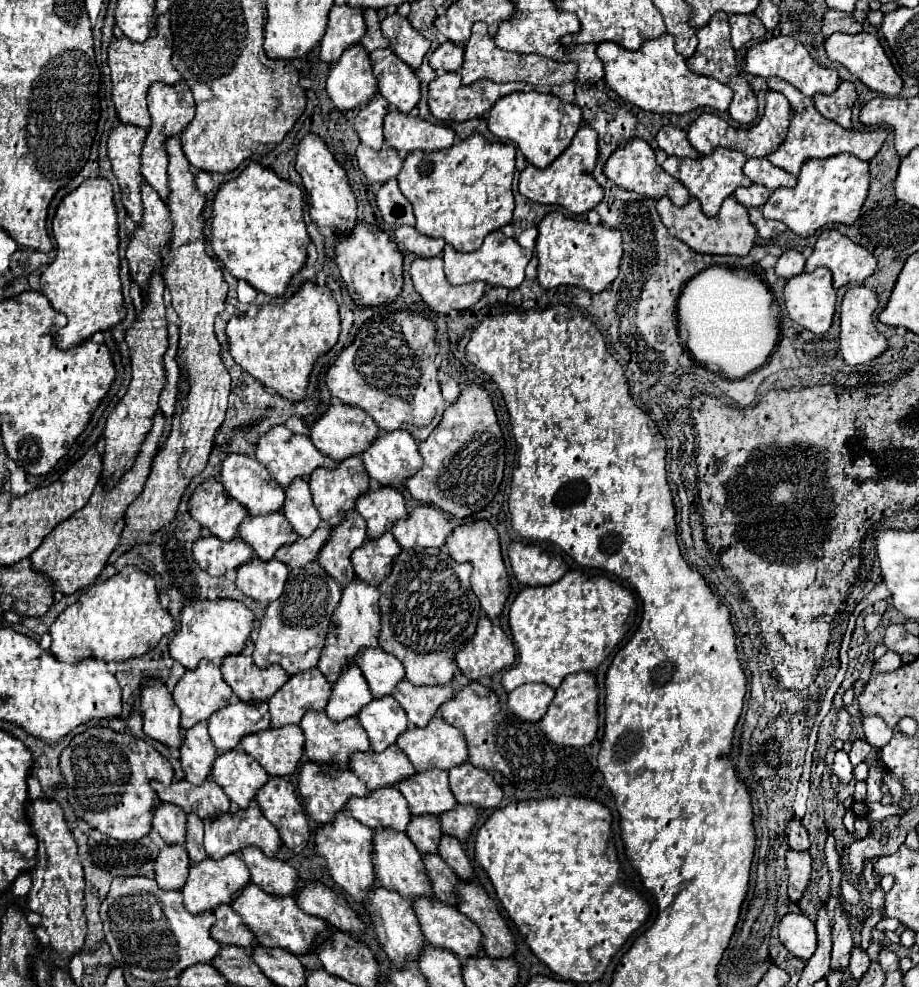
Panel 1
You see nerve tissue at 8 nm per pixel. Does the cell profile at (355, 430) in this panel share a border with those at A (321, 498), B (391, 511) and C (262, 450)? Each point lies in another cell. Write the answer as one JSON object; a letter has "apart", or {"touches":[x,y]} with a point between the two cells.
{"A":{"touches":[347,457]},"B":"apart","C":{"touches":[320,450]}}

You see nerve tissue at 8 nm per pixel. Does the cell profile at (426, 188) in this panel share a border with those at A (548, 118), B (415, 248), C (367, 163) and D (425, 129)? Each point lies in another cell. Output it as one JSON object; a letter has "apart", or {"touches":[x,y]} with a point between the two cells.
{"A":{"touches":[507,142]},"B":{"touches":[428,235]},"C":{"touches":[401,167]},"D":{"touches":[431,151]}}

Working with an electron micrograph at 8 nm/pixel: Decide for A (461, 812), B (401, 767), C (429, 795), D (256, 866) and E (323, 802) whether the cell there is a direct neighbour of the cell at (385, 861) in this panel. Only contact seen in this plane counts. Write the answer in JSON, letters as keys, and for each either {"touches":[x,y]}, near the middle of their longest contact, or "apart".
{"A":"apart","B":"apart","C":"apart","D":"apart","E":"apart"}

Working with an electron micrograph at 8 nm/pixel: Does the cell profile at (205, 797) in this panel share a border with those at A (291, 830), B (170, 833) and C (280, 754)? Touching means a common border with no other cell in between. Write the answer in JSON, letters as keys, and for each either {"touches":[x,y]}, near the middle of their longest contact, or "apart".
{"A":"apart","B":{"touches":[175,804]},"C":"apart"}

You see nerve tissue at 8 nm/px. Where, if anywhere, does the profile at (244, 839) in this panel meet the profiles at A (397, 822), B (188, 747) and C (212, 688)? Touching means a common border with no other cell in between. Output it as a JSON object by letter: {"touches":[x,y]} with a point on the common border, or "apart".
{"A":"apart","B":"apart","C":"apart"}

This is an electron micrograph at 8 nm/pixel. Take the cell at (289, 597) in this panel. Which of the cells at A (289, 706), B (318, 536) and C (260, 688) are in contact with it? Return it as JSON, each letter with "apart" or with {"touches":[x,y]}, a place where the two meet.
{"A":{"touches":[302,670]},"B":{"touches":[303,565]},"C":{"touches":[269,665]}}

